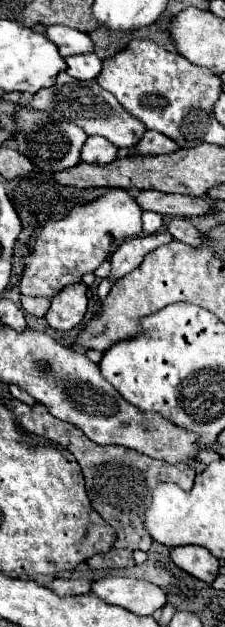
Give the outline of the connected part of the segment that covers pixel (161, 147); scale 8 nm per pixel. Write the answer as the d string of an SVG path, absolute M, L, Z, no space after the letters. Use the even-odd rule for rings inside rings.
M146 131L142 141L136 143L136 147L132 147L132 151L136 155L164 155L164 153L172 153L178 149L178 143L170 141L168 137L156 133L156 131Z

